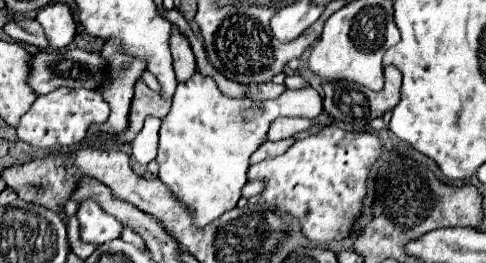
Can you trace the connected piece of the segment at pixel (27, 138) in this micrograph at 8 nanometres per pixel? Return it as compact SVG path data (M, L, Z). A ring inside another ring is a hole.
M58 88L50 94L38 96L32 108L22 116L16 134L22 142L42 148L42 150L54 150L54 148L66 148L78 144L84 136L86 130L92 124L104 124L108 120L110 106L102 98L100 92L86 90L86 88Z

